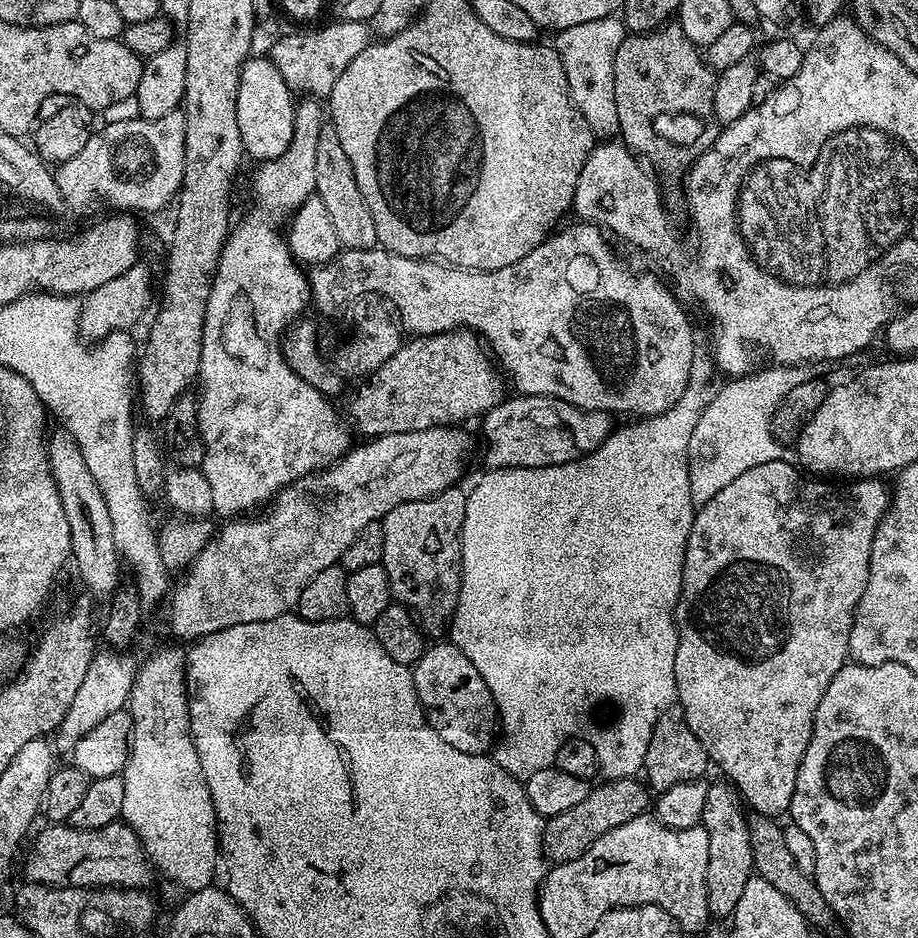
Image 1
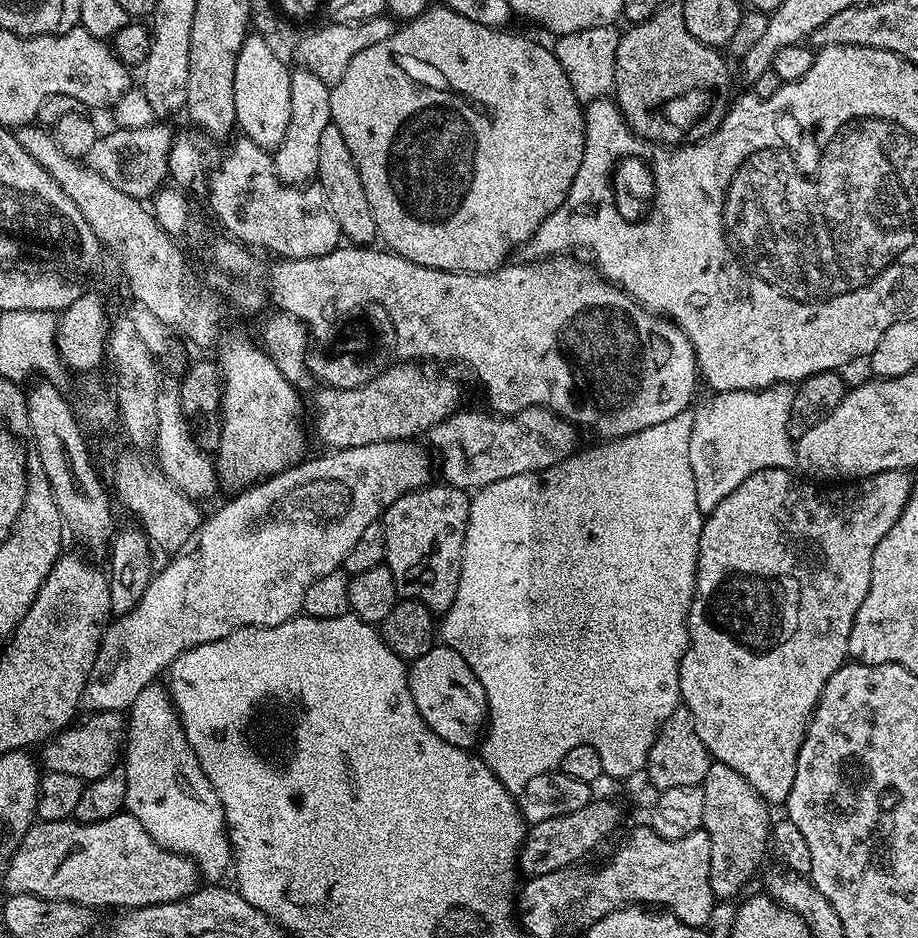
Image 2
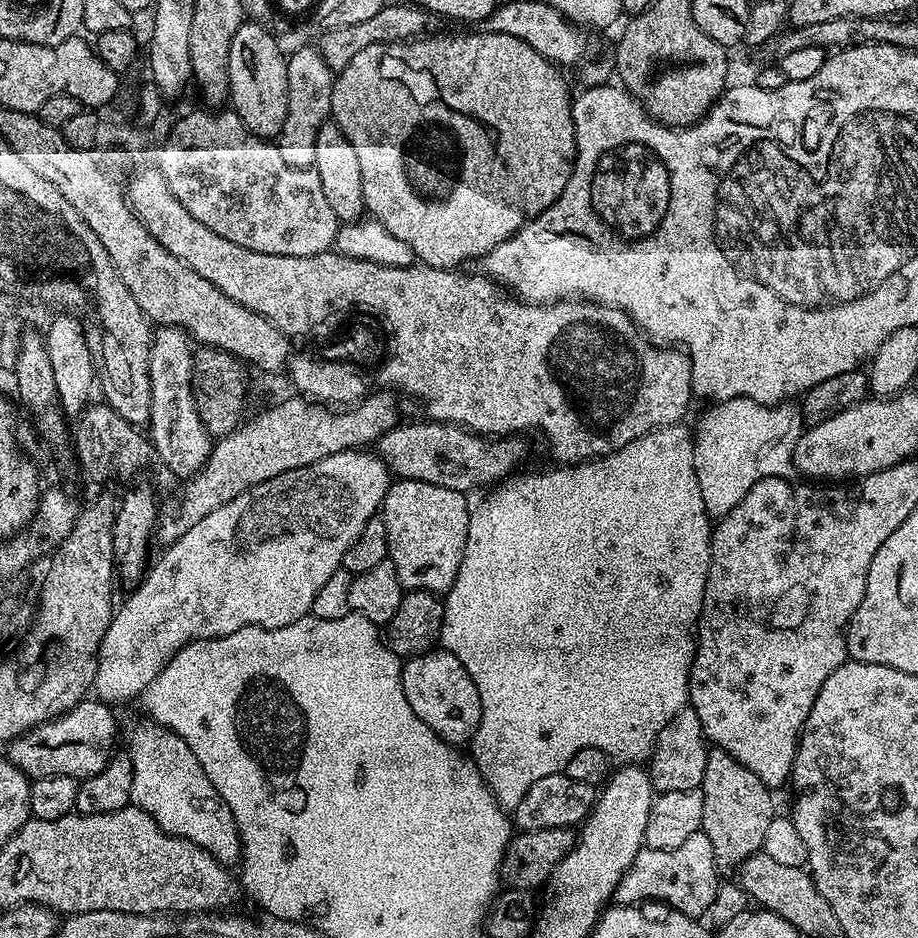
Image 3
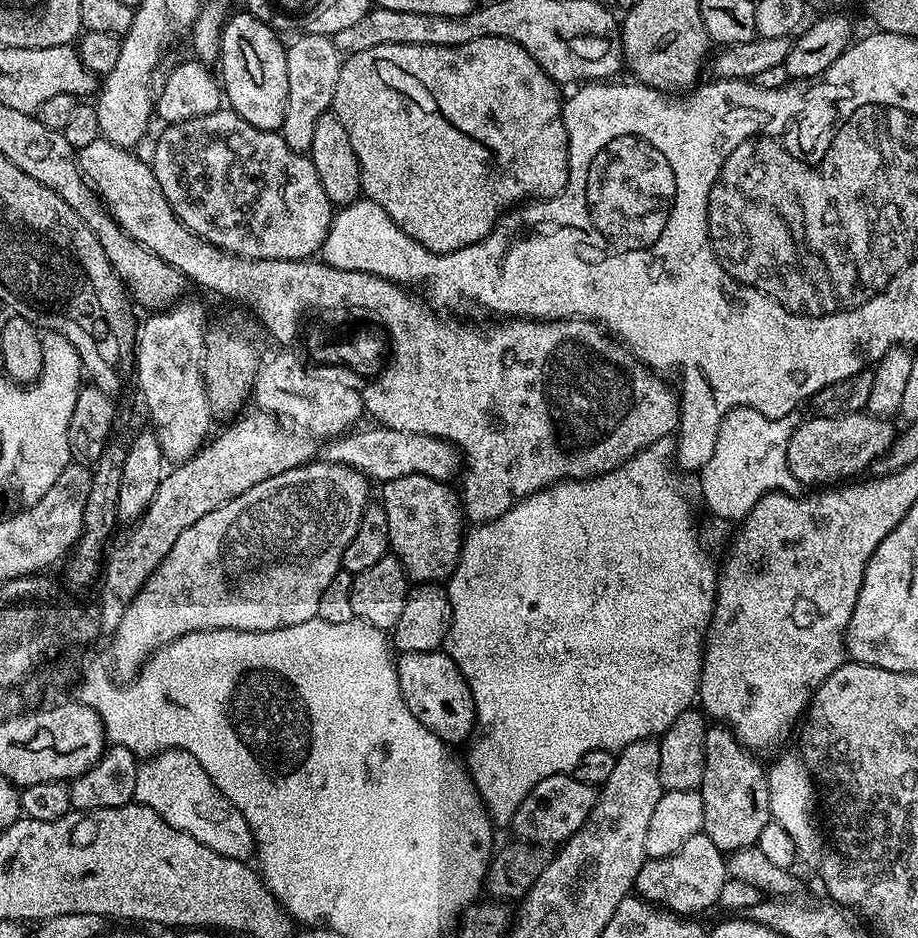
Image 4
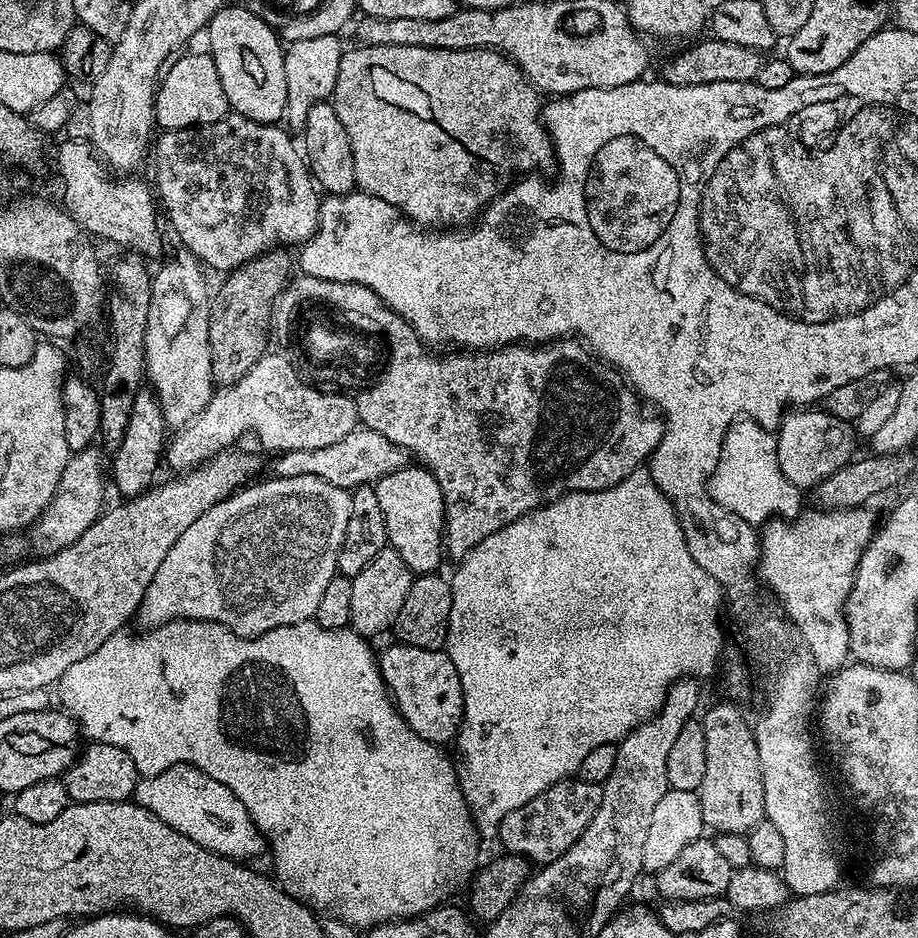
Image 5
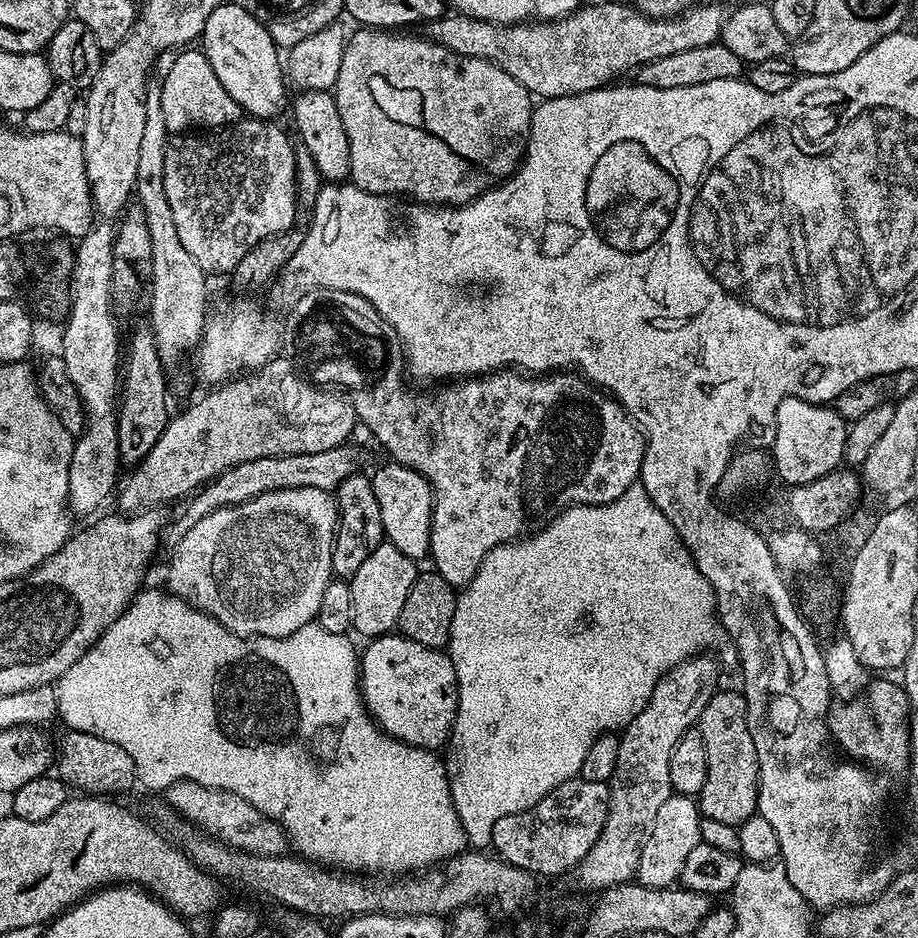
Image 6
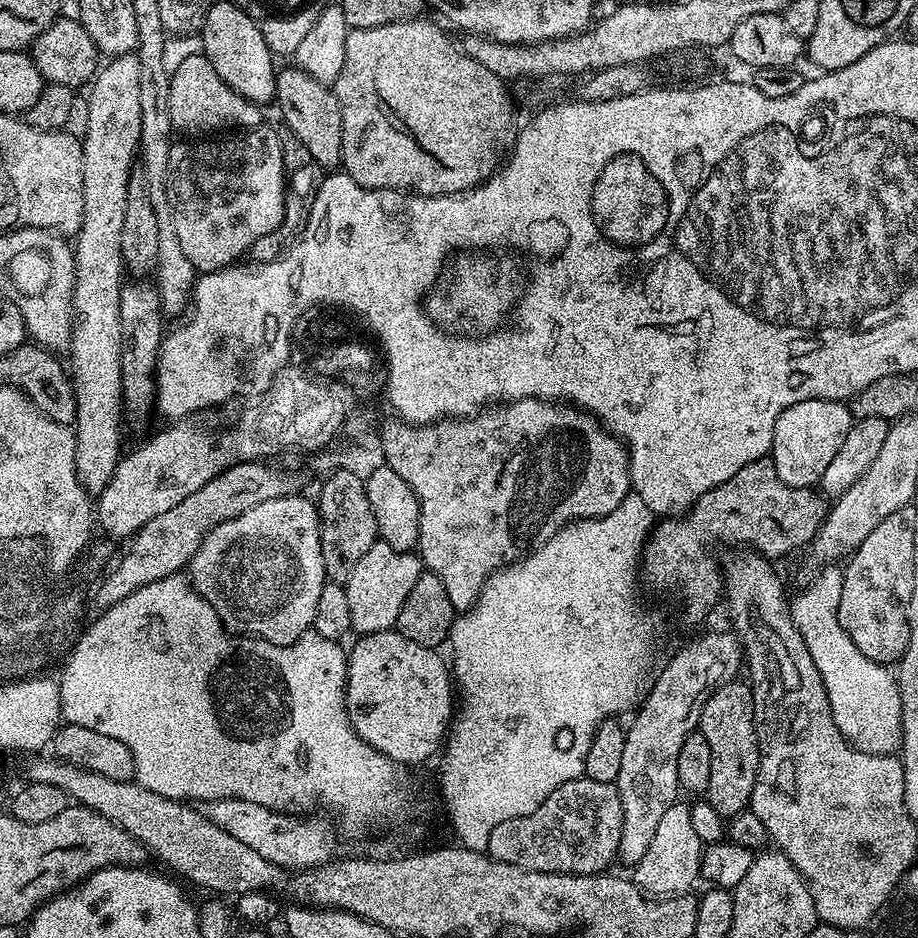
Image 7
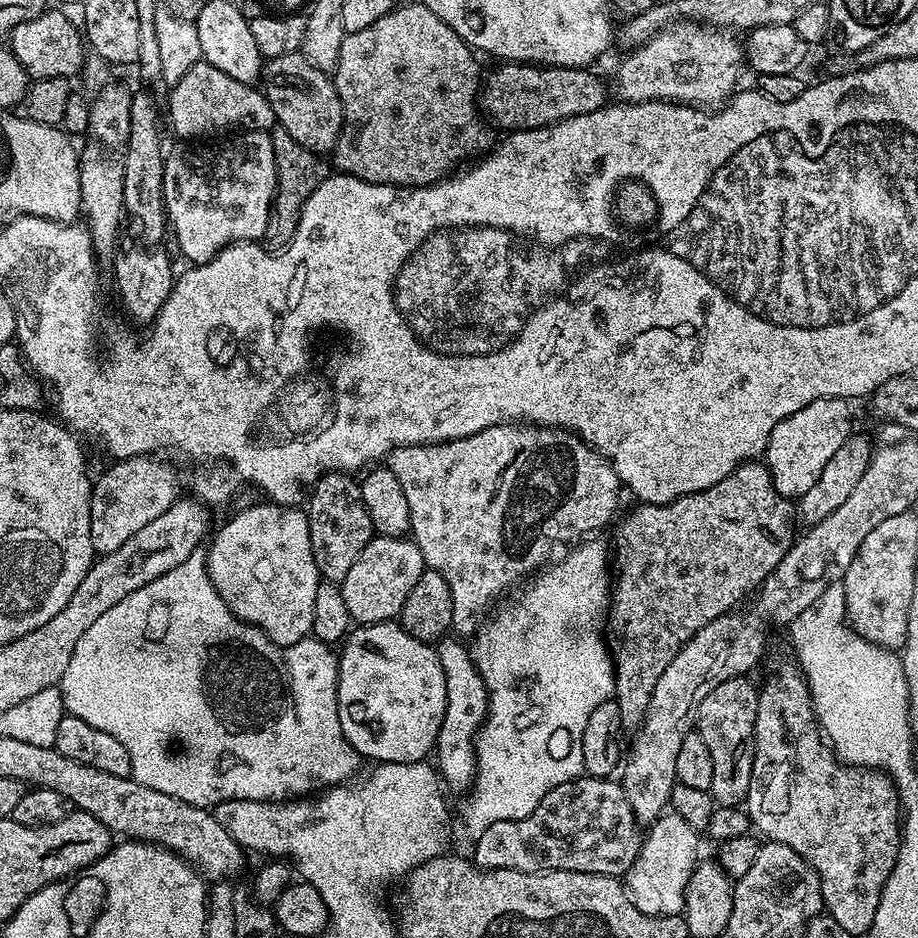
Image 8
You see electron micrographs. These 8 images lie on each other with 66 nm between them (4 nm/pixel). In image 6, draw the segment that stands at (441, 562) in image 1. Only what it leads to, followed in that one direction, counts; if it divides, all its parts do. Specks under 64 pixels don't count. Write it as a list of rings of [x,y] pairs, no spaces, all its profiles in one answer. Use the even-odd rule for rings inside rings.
[[[387,462],[370,479],[378,510],[382,510],[382,526],[387,543],[394,545],[406,558],[420,562],[430,553],[430,526],[432,525],[432,487],[414,470],[395,462]]]

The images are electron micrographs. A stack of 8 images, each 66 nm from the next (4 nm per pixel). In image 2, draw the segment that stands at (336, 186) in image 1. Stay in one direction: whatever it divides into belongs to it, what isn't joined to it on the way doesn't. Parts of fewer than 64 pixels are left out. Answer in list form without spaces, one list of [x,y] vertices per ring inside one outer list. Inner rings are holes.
[[[330,123],[326,126],[322,139],[318,142],[318,170],[315,179],[326,190],[326,198],[330,202],[330,214],[334,214],[334,222],[338,222],[341,237],[352,246],[368,246],[377,239],[374,214],[370,211],[370,201],[366,199],[366,190],[362,190],[362,178],[358,174],[358,166],[350,154],[350,146],[346,146],[346,138],[342,138],[342,130]]]

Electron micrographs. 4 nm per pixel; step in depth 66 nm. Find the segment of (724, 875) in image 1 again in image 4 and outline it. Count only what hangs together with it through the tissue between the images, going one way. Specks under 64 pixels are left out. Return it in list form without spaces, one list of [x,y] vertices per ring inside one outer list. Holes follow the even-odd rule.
[[[709,727],[706,734],[706,766],[702,770],[702,782],[698,789],[704,815],[702,832],[725,854],[755,846],[763,828],[773,819],[768,774],[765,765],[760,765],[755,758],[731,728]]]

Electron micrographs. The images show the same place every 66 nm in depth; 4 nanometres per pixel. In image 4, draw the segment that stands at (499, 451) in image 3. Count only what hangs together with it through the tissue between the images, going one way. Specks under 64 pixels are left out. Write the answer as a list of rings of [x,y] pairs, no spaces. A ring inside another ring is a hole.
[[[371,426],[365,432],[351,431],[335,437],[325,450],[323,459],[330,464],[341,464],[367,476],[369,481],[387,482],[394,478],[406,478],[406,474],[422,474],[435,480],[451,481],[451,476],[461,471],[462,456],[455,444],[440,440],[437,436],[410,434],[393,428]]]

